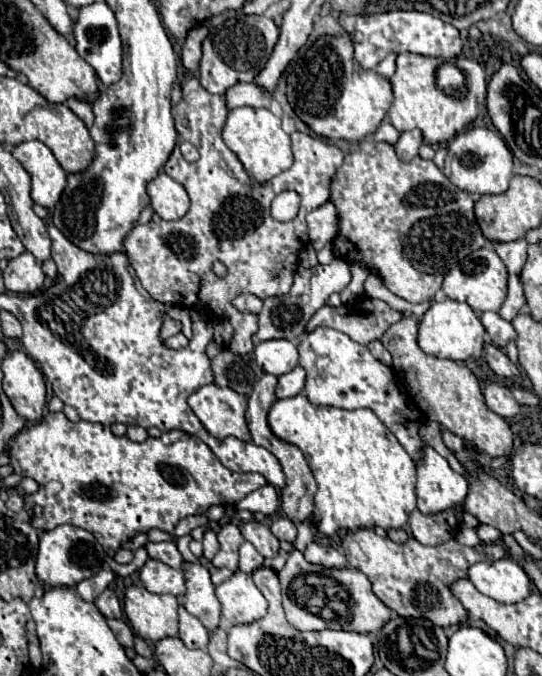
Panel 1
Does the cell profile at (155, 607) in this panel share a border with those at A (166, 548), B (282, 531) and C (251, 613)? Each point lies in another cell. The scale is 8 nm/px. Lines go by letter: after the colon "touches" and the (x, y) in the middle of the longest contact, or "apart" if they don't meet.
A: apart
B: apart
C: apart

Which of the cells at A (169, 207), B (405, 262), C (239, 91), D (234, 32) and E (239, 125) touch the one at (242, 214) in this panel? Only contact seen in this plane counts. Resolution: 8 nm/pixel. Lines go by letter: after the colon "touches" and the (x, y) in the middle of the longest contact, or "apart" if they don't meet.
A: touches (187, 193)
B: touches (333, 174)
C: touches (225, 102)
D: touches (205, 88)
E: touches (242, 163)

